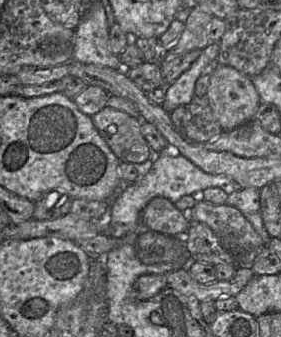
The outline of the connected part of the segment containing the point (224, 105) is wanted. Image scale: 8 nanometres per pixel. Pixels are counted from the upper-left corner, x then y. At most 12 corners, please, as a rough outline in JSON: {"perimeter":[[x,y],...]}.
{"perimeter":[[220,63],[206,96],[224,132],[253,120],[250,77]]}

